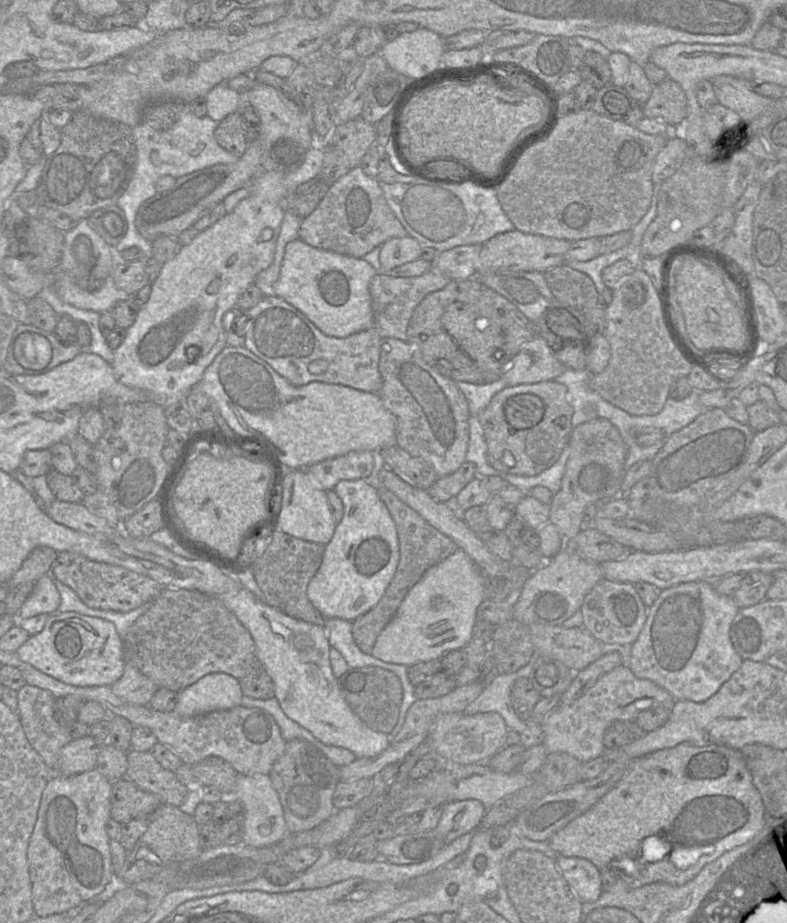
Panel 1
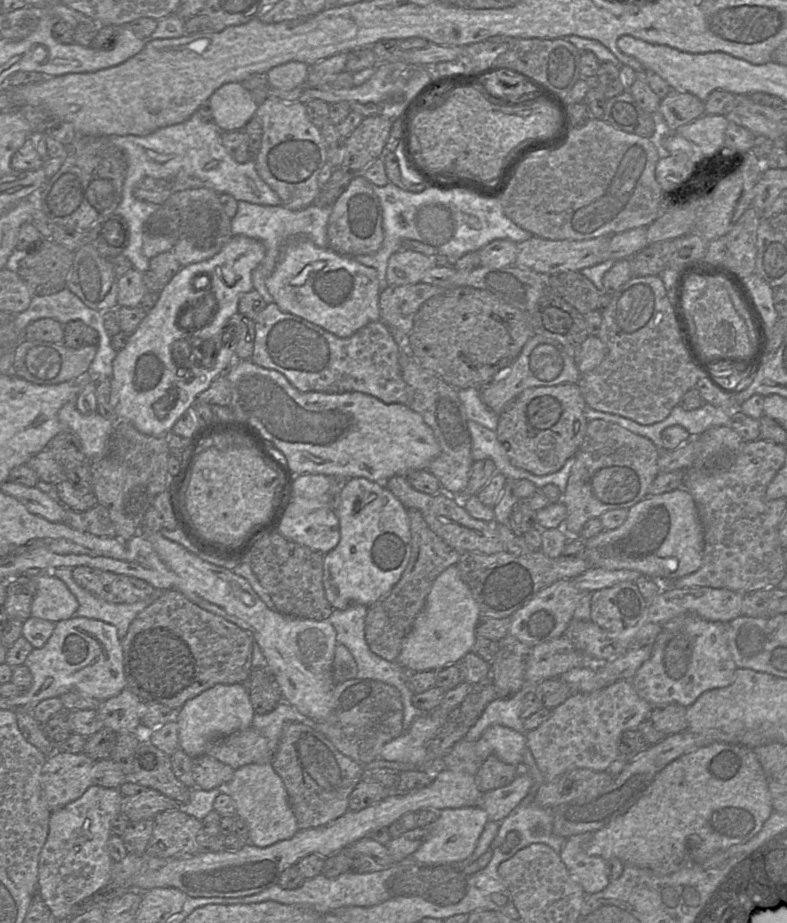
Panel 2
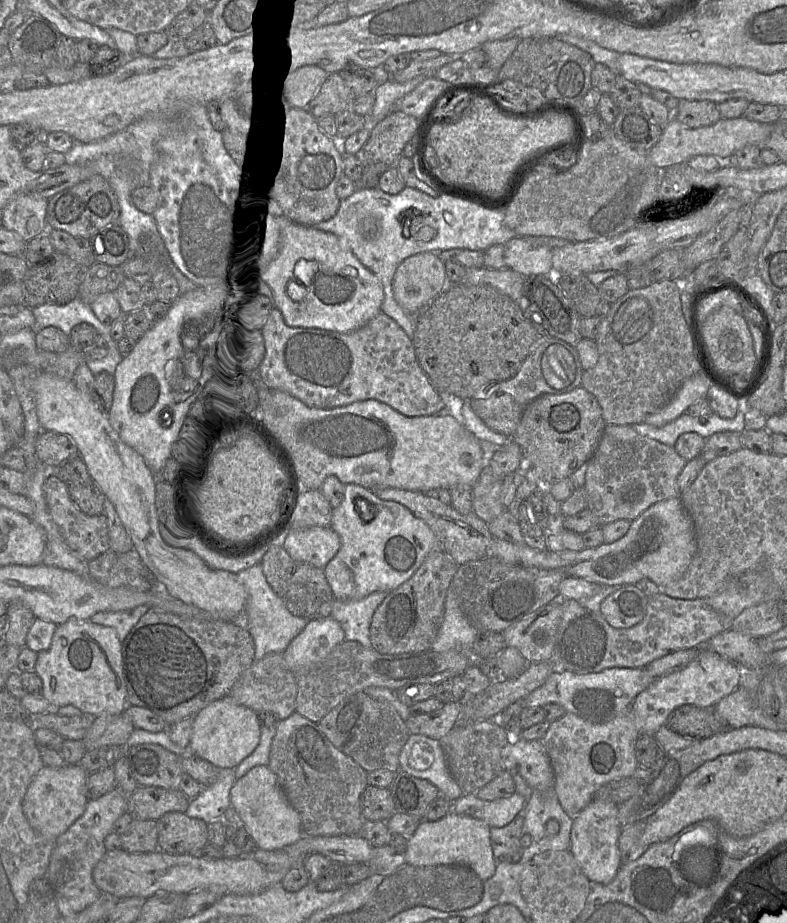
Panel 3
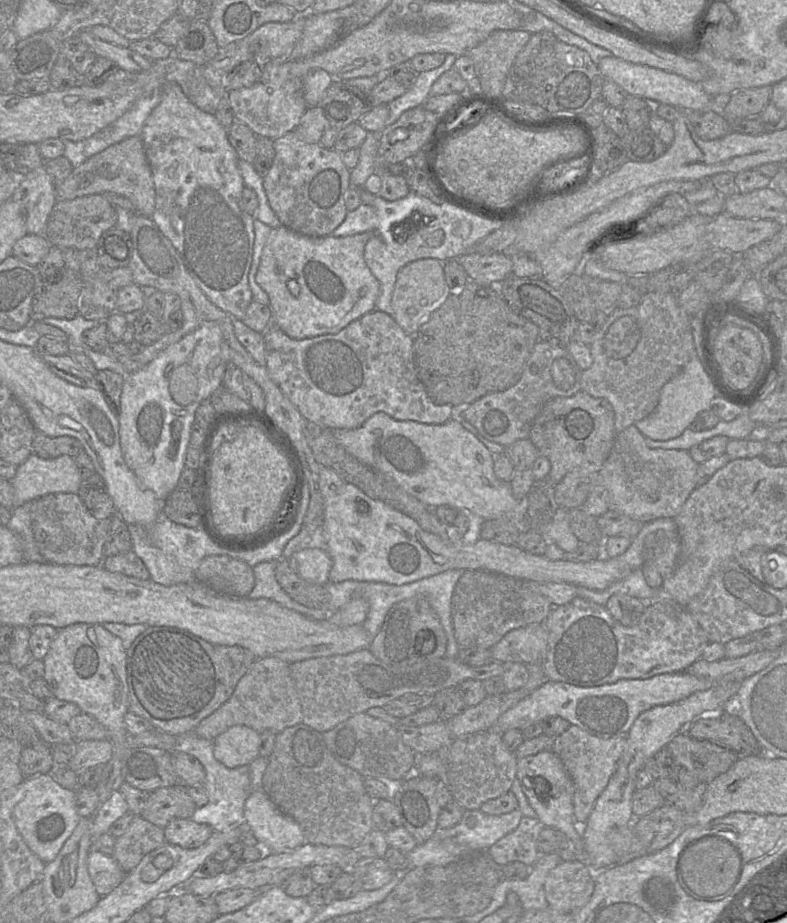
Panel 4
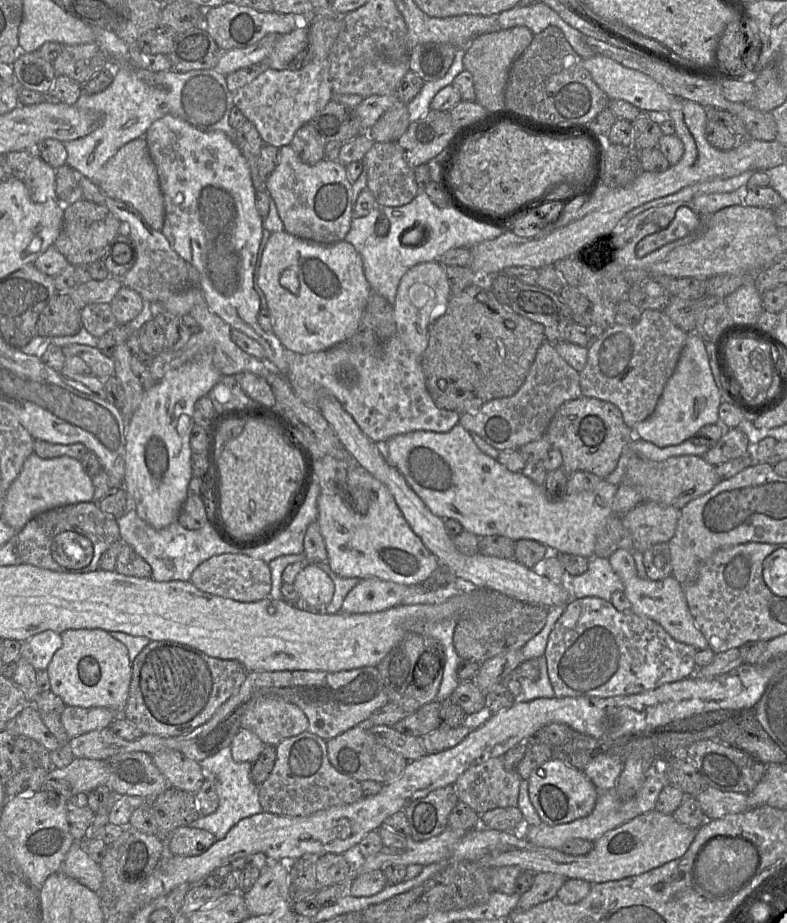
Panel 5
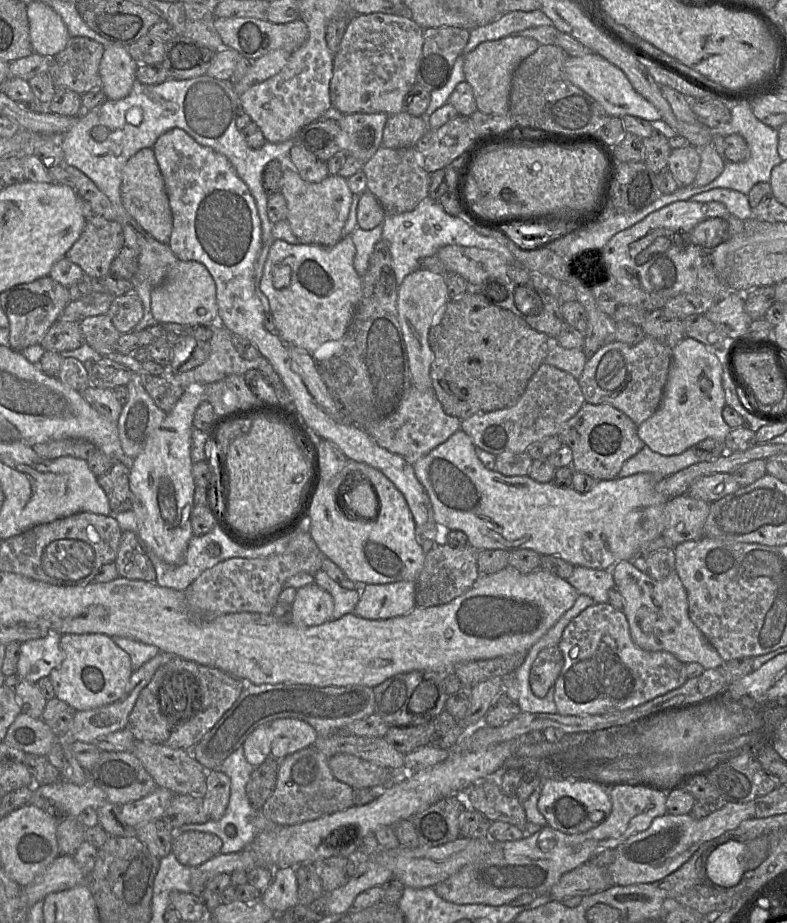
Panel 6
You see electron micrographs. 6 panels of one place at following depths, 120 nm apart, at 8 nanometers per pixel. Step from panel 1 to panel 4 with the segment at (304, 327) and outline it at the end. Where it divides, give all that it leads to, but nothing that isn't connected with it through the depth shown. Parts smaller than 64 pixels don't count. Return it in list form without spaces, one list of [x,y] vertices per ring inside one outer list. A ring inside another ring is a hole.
[[[375,309],[336,334],[302,340],[290,338],[272,321],[263,337],[271,380],[305,420],[319,427],[356,429],[378,412],[425,424],[452,419],[453,406],[432,402],[418,376],[413,337],[382,311]]]

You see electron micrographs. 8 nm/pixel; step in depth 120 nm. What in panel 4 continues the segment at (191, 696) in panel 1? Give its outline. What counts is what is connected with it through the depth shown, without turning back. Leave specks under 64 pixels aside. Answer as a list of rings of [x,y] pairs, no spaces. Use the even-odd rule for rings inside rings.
[[[232,726],[214,740],[214,757],[228,768],[249,765],[259,756],[261,734],[244,726]]]

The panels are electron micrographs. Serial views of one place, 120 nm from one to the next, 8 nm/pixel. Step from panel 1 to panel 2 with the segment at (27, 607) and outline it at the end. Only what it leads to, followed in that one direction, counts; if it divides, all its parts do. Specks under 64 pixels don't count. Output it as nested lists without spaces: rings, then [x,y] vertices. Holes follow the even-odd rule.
[[[48,571],[22,574],[30,575],[35,583],[31,617],[57,623],[75,616],[79,603],[62,580]]]

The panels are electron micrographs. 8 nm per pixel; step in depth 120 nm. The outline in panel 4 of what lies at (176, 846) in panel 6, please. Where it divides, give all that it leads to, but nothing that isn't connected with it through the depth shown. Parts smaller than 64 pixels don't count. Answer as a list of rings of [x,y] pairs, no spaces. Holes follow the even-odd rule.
[[[178,818],[164,828],[166,843],[184,849],[195,849],[206,843],[214,833],[208,824],[199,824],[190,818]]]

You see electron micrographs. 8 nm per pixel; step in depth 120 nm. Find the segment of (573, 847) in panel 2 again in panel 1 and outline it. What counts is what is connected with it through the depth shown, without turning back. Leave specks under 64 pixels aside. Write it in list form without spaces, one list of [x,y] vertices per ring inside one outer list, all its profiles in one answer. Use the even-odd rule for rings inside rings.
[[[559,855],[555,862],[563,878],[581,902],[594,902],[600,897],[600,871],[591,861]]]

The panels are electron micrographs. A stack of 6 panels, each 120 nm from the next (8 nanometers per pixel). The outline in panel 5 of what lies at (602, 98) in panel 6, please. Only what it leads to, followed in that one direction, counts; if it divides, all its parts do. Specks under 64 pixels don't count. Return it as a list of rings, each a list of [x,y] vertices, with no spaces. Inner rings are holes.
[[[602,56],[583,59],[585,69],[590,73],[594,82],[605,92],[609,99],[619,99],[631,103],[641,112],[668,113],[674,103],[675,96],[671,95],[650,76],[627,68],[618,62]]]

